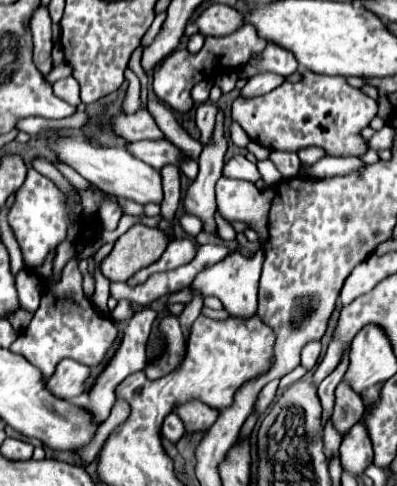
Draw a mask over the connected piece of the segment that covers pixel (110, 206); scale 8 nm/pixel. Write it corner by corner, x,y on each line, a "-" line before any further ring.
104,199
104,203
100,204
99,215
103,222
105,230
113,231
123,213
120,213
120,205
114,199

